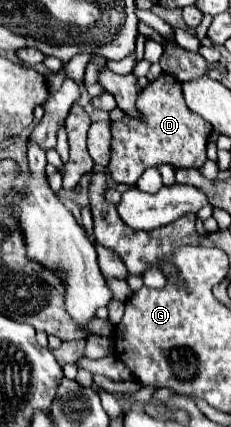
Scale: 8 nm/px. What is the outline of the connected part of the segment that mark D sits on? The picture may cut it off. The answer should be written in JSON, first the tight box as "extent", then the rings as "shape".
{"extent":[109,74,213,186],"shape":[[[161,74],[157,80],[149,82],[145,90],[137,96],[137,108],[141,118],[123,116],[117,122],[111,122],[111,162],[109,174],[117,184],[135,186],[139,176],[151,168],[169,164],[173,168],[195,168],[199,170],[205,160],[207,138],[213,132],[201,116],[191,112],[183,100],[181,82],[169,74]]]}

